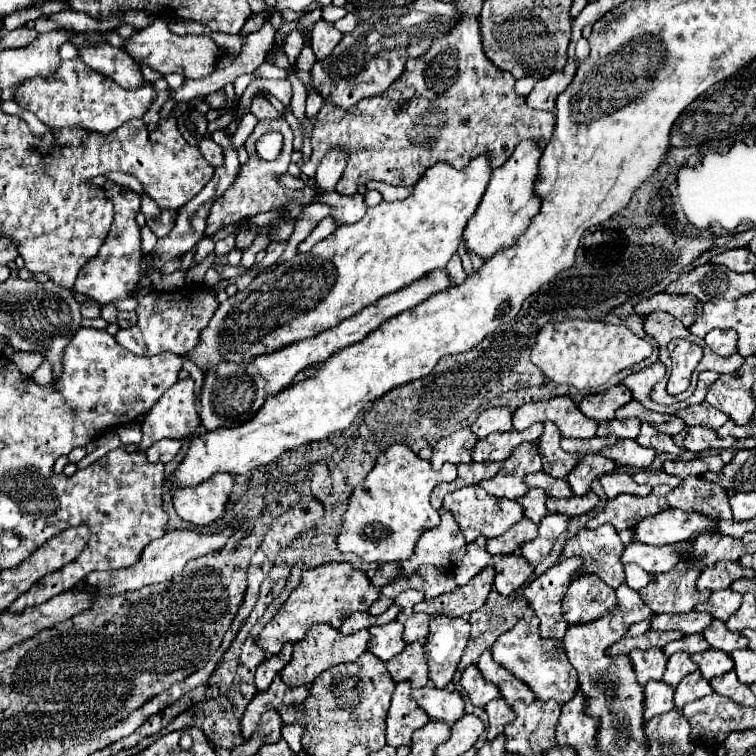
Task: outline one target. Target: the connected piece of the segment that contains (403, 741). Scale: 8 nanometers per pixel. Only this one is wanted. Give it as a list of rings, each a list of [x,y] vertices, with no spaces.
[[[400,681],[396,685],[396,691],[392,695],[392,705],[386,719],[386,743],[392,747],[410,745],[412,733],[426,725],[430,717],[424,713],[424,709],[418,707],[418,703],[410,695],[408,681]]]

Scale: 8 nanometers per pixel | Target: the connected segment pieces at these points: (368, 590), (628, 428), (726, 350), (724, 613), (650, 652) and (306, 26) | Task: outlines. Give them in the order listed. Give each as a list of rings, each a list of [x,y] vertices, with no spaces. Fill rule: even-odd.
[[[326,563],[308,571],[302,571],[300,585],[292,589],[290,597],[282,603],[278,613],[272,617],[272,621],[262,629],[262,633],[256,637],[256,645],[272,655],[280,653],[284,643],[296,643],[300,641],[308,627],[314,623],[328,623],[334,629],[342,625],[344,619],[348,619],[356,611],[368,611],[372,601],[380,595],[380,589],[376,589],[366,573],[354,569],[350,563]]]
[[[612,419],[612,421],[600,421],[596,435],[606,437],[606,435],[616,435],[620,439],[636,439],[640,433],[640,421],[638,419]]]
[[[732,329],[728,331],[710,331],[704,339],[704,343],[720,357],[730,357],[738,351],[736,347],[736,333]]]
[[[722,589],[718,593],[712,593],[708,599],[710,615],[716,619],[722,619],[722,621],[728,621],[728,617],[738,611],[740,603],[742,603],[740,593],[734,593],[732,589]]]
[[[634,649],[630,651],[630,659],[634,663],[636,679],[640,685],[646,685],[650,679],[662,679],[668,657],[662,653],[662,649]]]
[[[316,7],[314,11],[308,11],[304,17],[298,19],[298,31],[300,31],[302,37],[304,37],[304,43],[308,43],[310,35],[312,35],[312,27],[314,27],[314,23],[316,23],[318,19],[320,19],[320,7]]]

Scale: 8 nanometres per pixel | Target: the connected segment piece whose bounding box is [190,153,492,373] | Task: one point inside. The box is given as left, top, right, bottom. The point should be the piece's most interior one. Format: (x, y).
(396, 243)

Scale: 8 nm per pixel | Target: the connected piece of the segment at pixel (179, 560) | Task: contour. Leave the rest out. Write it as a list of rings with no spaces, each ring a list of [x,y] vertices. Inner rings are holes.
[[[230,523],[224,529],[220,529],[218,533],[198,533],[198,531],[190,531],[190,529],[172,529],[166,531],[164,537],[154,539],[144,551],[138,563],[118,569],[118,571],[94,571],[88,575],[88,585],[96,587],[98,593],[102,595],[118,595],[124,591],[132,591],[132,589],[142,589],[144,585],[152,585],[152,583],[162,583],[178,573],[182,573],[184,565],[190,559],[202,557],[206,553],[218,551],[222,549],[222,545],[228,541],[228,537],[238,529],[238,523]]]

